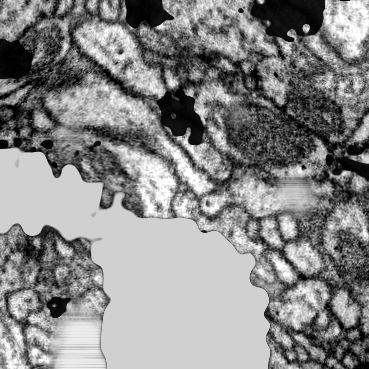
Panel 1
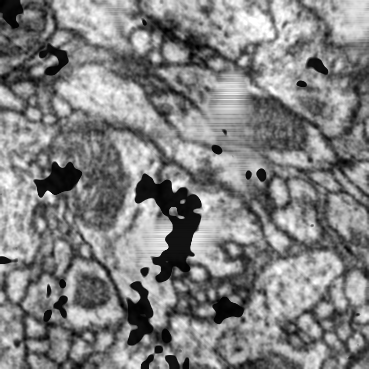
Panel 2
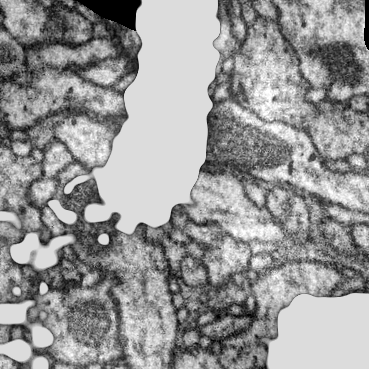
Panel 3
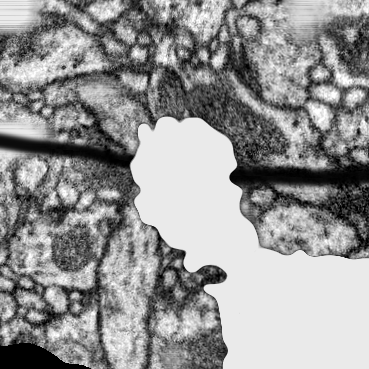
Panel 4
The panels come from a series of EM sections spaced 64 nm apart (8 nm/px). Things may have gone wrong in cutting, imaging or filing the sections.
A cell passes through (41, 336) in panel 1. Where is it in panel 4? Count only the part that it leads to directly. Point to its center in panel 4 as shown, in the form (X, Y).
(0, 283)

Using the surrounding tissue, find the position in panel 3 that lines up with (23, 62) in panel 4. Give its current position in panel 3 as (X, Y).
(10, 103)

